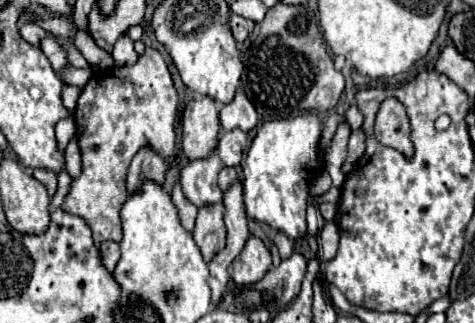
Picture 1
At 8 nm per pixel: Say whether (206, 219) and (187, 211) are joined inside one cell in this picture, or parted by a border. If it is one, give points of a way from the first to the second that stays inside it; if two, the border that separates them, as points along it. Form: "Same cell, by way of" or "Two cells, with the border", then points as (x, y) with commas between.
Two cells, with the border (193, 235), (198, 209)

